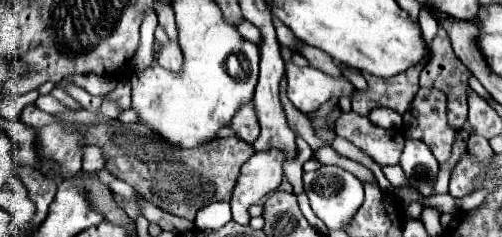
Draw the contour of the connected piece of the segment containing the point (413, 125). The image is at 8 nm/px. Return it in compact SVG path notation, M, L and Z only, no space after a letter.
M419 88L411 110L403 116L403 134L423 140L437 162L445 164L457 134L447 122L447 94L437 88Z

